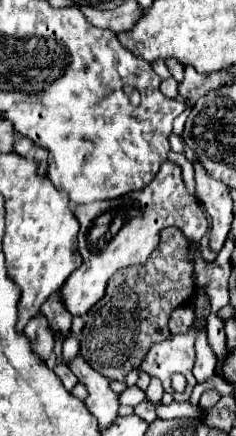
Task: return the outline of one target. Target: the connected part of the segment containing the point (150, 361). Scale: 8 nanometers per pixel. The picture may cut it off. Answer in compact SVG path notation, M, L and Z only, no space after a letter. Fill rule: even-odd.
M195 320L195 328L185 336L171 336L169 340L163 340L159 344L153 344L151 350L145 354L145 360L141 362L143 372L147 372L151 378L159 378L163 384L163 390L173 394L175 402L187 402L191 398L191 392L197 384L193 376L193 364L195 364L195 336L199 330L199 322ZM181 372L187 378L187 388L183 394L173 392L171 388L171 374Z

